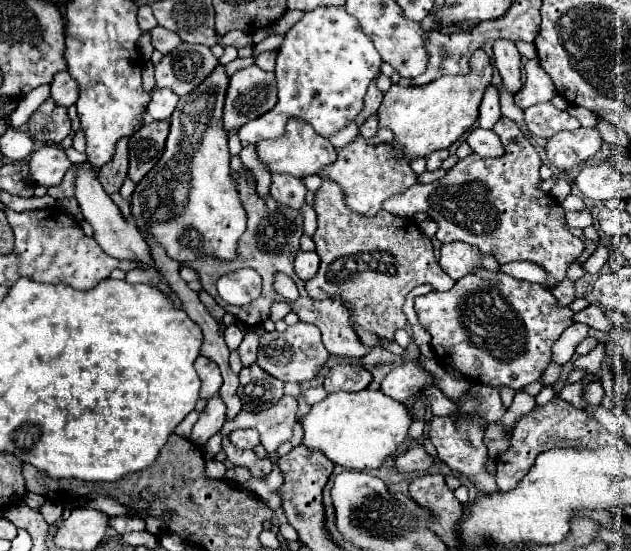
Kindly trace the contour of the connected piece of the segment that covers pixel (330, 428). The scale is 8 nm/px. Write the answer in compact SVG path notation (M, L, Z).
M359 390L359 392L333 392L321 402L313 404L311 410L299 420L303 428L301 444L309 450L323 452L331 462L347 470L371 470L397 450L405 440L411 414L405 404L395 402L381 390Z

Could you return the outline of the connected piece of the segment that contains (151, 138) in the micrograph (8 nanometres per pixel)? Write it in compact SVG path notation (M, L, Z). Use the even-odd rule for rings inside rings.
M169 122L143 124L129 138L129 178L137 184L161 158L165 140L169 134Z

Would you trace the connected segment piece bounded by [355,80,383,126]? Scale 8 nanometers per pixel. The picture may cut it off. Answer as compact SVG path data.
M373 80L371 84L369 84L369 90L367 90L367 96L365 96L365 112L363 114L359 114L357 116L357 124L361 126L361 122L365 122L369 116L373 116L373 114L377 114L377 110L379 110L379 106L381 106L381 100L383 100L383 92L379 90L377 87L377 82Z

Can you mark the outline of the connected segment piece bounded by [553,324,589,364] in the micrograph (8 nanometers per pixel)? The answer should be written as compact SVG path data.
M571 324L553 346L553 362L565 364L575 354L575 346L583 338L587 338L587 334L589 334L589 326L587 324Z

